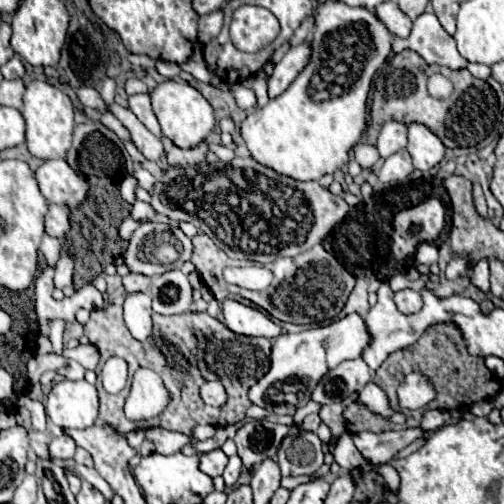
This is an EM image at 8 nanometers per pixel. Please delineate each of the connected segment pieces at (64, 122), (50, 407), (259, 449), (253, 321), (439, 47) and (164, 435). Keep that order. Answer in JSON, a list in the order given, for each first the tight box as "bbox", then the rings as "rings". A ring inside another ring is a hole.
[{"bbox":[22,81,76,161],"rings":[[[32,81],[24,93],[22,115],[26,119],[26,145],[34,157],[48,161],[60,159],[68,153],[72,145],[72,129],[76,123],[74,123],[74,107],[66,93],[62,93],[48,81]]]},{"bbox":[46,379,98,429],"rings":[[[86,379],[56,383],[46,399],[46,413],[62,429],[84,429],[98,419],[98,393]]]},{"bbox":[234,421,290,467],"rings":[[[248,421],[244,423],[236,437],[234,443],[238,447],[238,455],[244,463],[244,467],[256,467],[264,459],[274,459],[278,453],[278,447],[282,439],[288,435],[290,427],[270,423],[270,421]]]},{"bbox":[224,299,282,339],"rings":[[[234,299],[224,301],[224,325],[240,335],[254,335],[268,339],[276,339],[282,333],[282,329],[270,317]]]},{"bbox":[392,13,468,69],"rings":[[[422,13],[420,17],[416,17],[412,33],[406,39],[396,37],[392,51],[400,53],[404,49],[416,51],[430,65],[436,63],[450,69],[464,69],[468,65],[468,61],[460,57],[454,37],[446,33],[434,13]]]},{"bbox":[144,427,194,455],"rings":[[[160,427],[146,429],[144,431],[144,437],[154,443],[154,447],[156,447],[158,453],[164,453],[164,455],[178,453],[184,445],[194,443],[194,439],[190,435],[176,433],[176,431],[168,431],[168,429],[160,429]]]}]

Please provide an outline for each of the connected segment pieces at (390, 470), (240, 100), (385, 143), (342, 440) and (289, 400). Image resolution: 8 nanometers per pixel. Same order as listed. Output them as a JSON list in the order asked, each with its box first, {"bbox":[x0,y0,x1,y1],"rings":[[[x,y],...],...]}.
[{"bbox":[368,463,398,491],"rings":[[[392,463],[376,465],[376,469],[368,469],[368,471],[376,471],[378,475],[382,475],[382,477],[384,477],[384,481],[388,483],[388,487],[396,491],[396,487],[398,487],[398,473],[396,473],[396,469],[394,469],[394,465],[392,465]]]},{"bbox":[232,85,256,109],"rings":[[[236,85],[234,91],[232,91],[234,99],[236,99],[236,105],[240,109],[252,109],[256,105],[256,97],[254,97],[254,91],[244,87],[244,85]]]},{"bbox":[376,121,408,157],"rings":[[[388,121],[382,127],[380,135],[378,135],[378,145],[376,147],[378,147],[380,155],[382,157],[390,157],[392,153],[404,149],[406,143],[408,143],[406,133],[408,133],[408,129],[406,129],[404,123],[400,123],[400,121]]]},{"bbox":[332,431,364,469],"rings":[[[348,431],[338,437],[332,455],[342,469],[356,469],[356,465],[364,465],[364,457],[360,457],[360,451],[352,443],[352,433]]]},{"bbox":[250,313,370,417],"rings":[[[350,313],[330,325],[300,331],[300,333],[282,333],[272,347],[272,365],[270,371],[250,389],[250,399],[254,405],[266,407],[276,415],[294,417],[298,407],[304,407],[310,401],[312,389],[318,385],[320,377],[328,373],[334,363],[342,363],[346,359],[362,357],[368,347],[370,333],[364,325],[364,319],[358,313]]]}]

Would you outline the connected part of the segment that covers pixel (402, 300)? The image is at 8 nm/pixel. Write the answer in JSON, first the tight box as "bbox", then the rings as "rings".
{"bbox":[396,289,422,313],"rings":[[[402,289],[396,291],[396,307],[402,313],[418,313],[422,309],[422,297],[414,289]]]}

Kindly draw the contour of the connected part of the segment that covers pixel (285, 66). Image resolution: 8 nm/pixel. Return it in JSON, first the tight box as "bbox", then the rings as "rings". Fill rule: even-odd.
{"bbox":[268,41,310,97],"rings":[[[304,41],[298,47],[292,47],[280,63],[276,63],[272,75],[268,77],[268,95],[278,97],[284,89],[288,89],[288,85],[296,79],[296,75],[306,67],[310,59],[310,45]]]}

